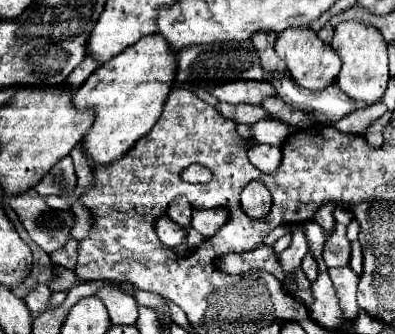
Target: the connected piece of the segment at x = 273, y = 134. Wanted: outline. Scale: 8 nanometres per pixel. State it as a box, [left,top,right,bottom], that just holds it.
[250,119,290,145]

